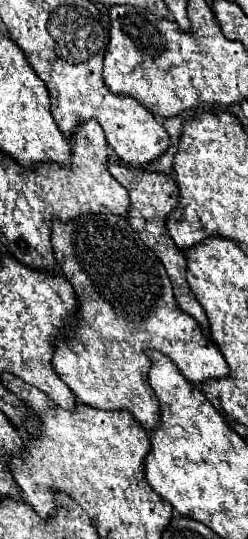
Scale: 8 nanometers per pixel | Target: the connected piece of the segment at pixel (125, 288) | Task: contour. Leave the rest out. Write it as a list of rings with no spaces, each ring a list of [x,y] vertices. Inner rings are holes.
[[[89,214],[67,224],[53,222],[51,244],[57,264],[65,278],[71,282],[79,300],[77,330],[71,338],[57,342],[53,368],[59,378],[73,390],[81,404],[101,410],[125,410],[147,432],[155,430],[155,426],[161,422],[161,408],[147,378],[151,368],[147,350],[159,350],[161,354],[165,354],[193,384],[203,384],[211,378],[219,380],[229,376],[229,364],[225,362],[221,350],[211,340],[207,340],[201,332],[201,326],[177,306],[171,290],[171,280],[163,264],[143,244],[127,218]]]

